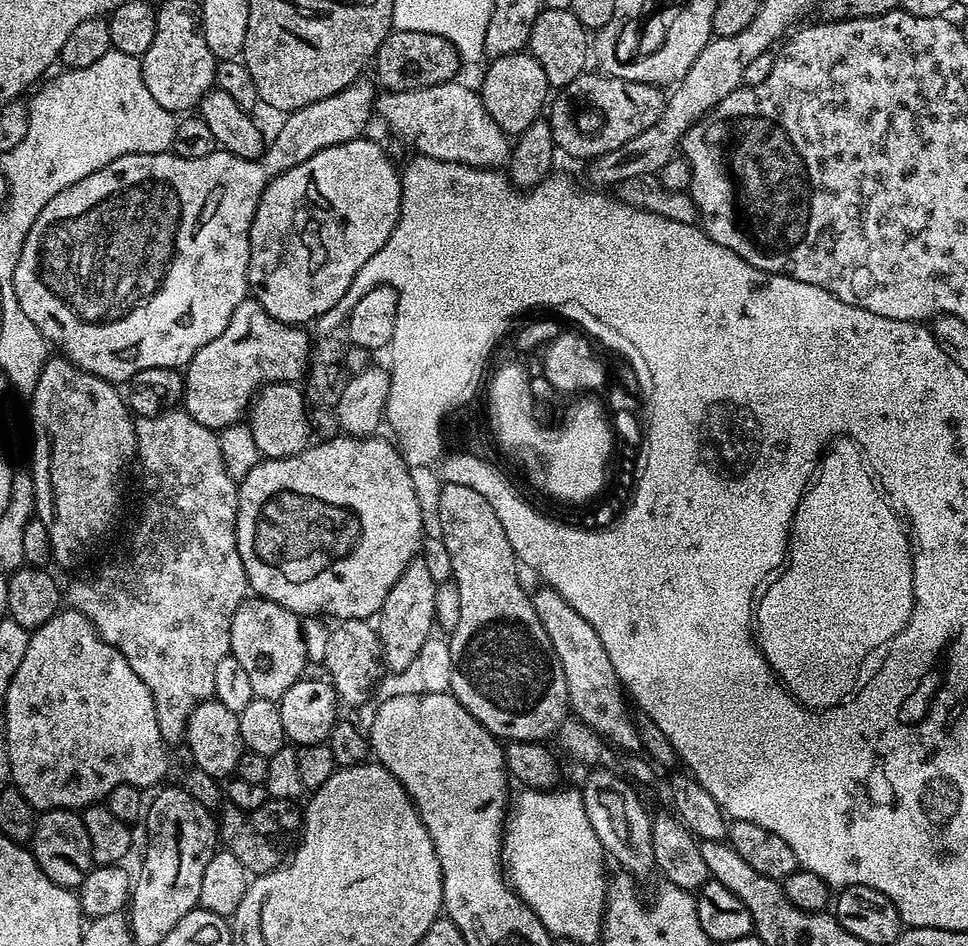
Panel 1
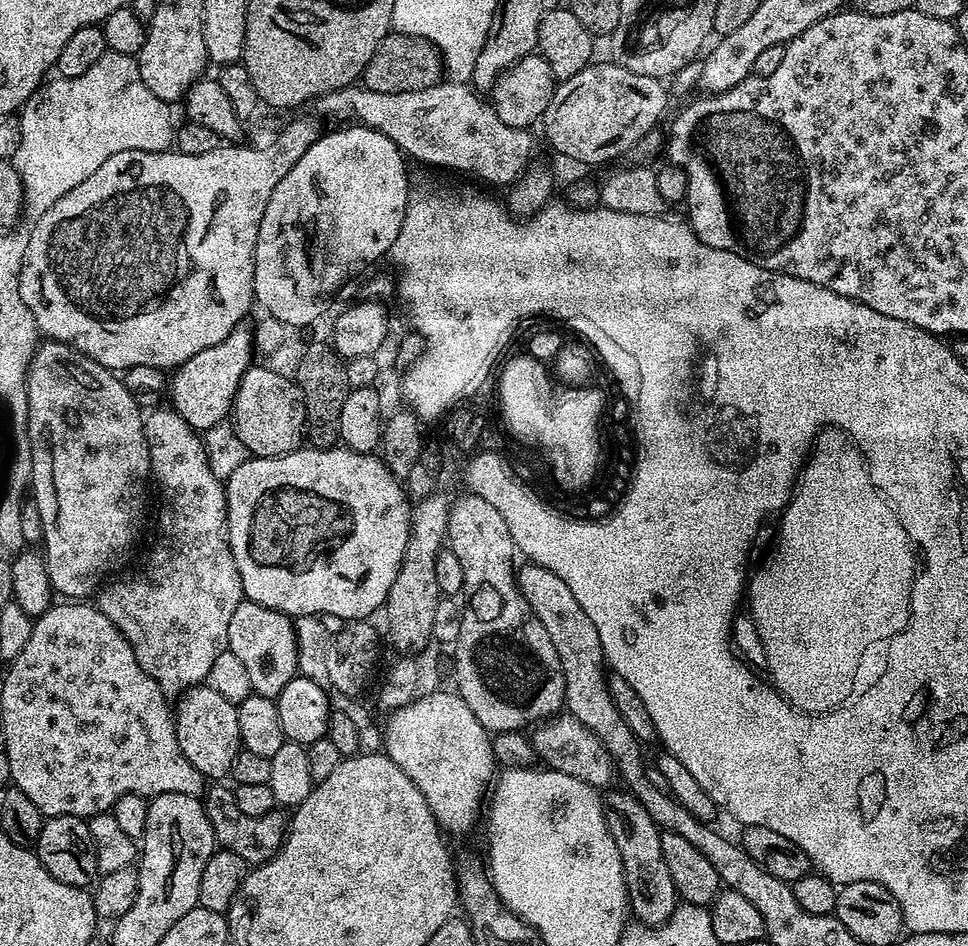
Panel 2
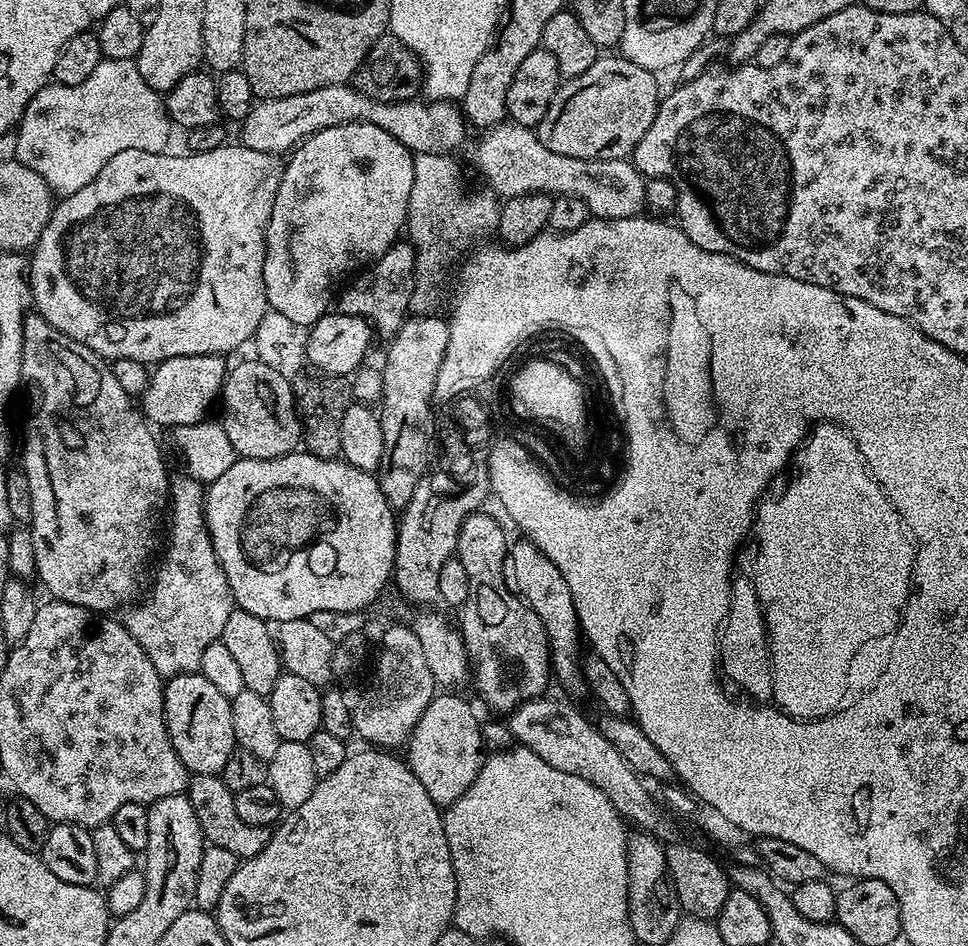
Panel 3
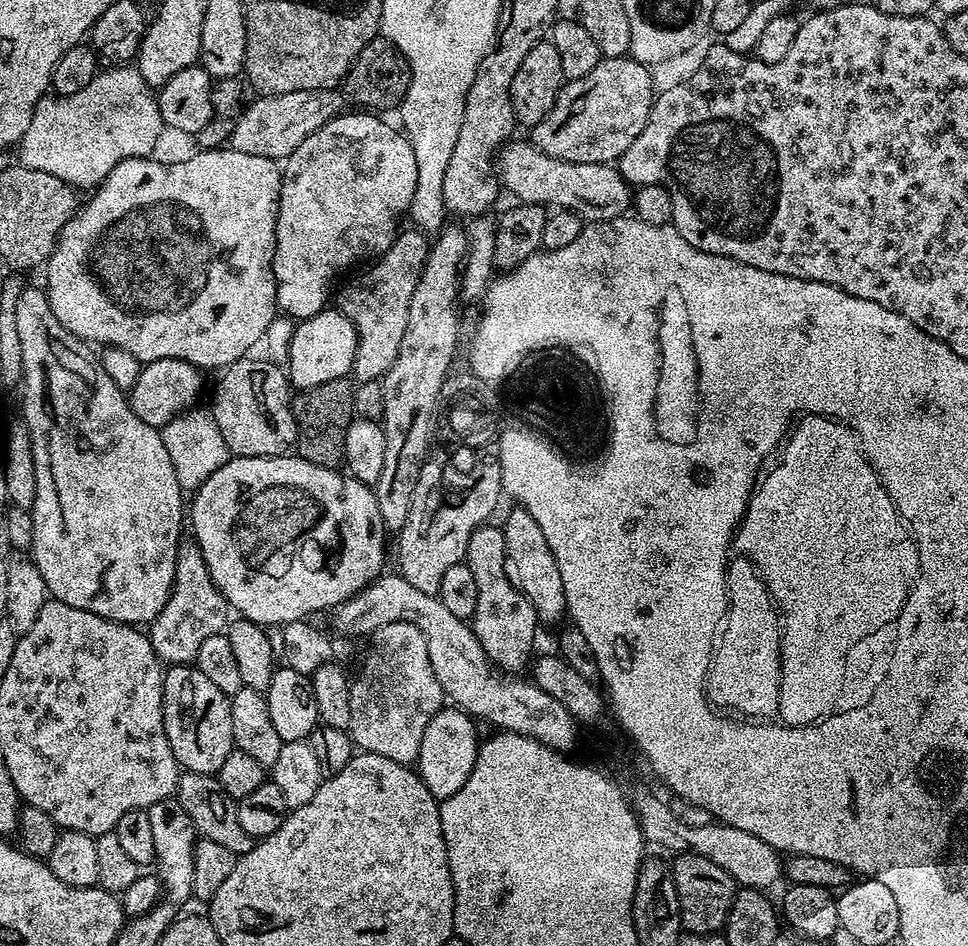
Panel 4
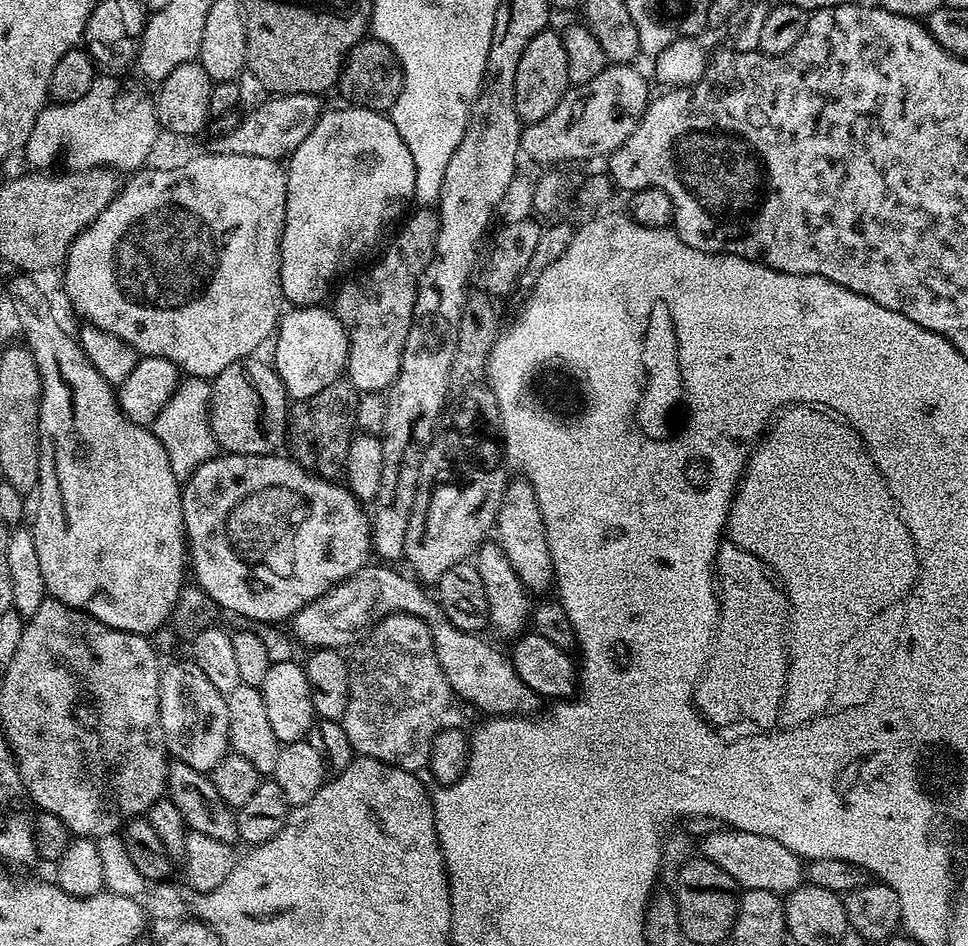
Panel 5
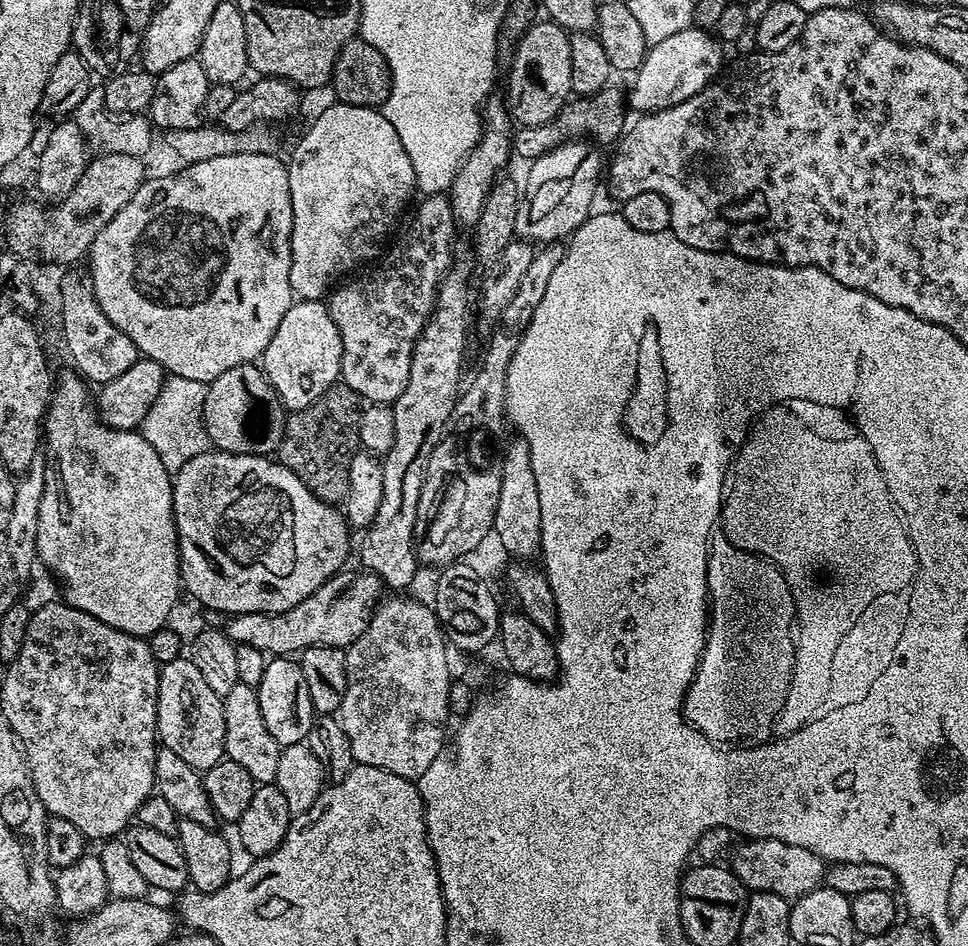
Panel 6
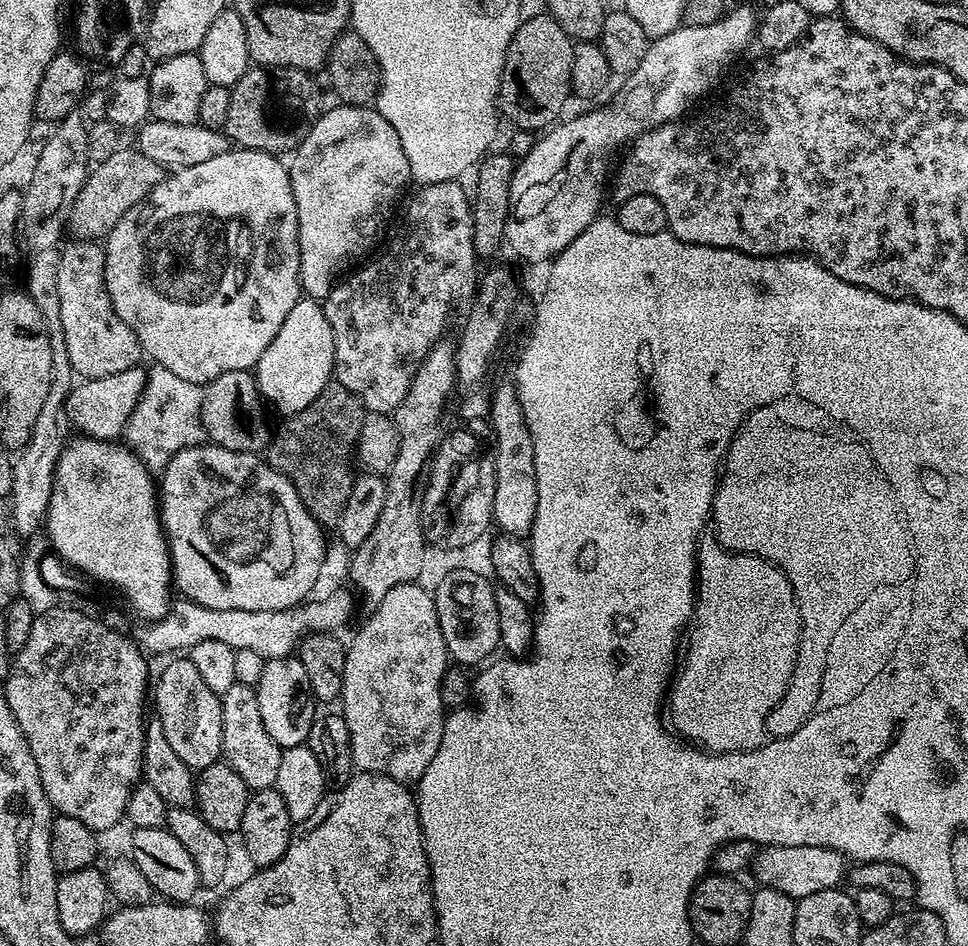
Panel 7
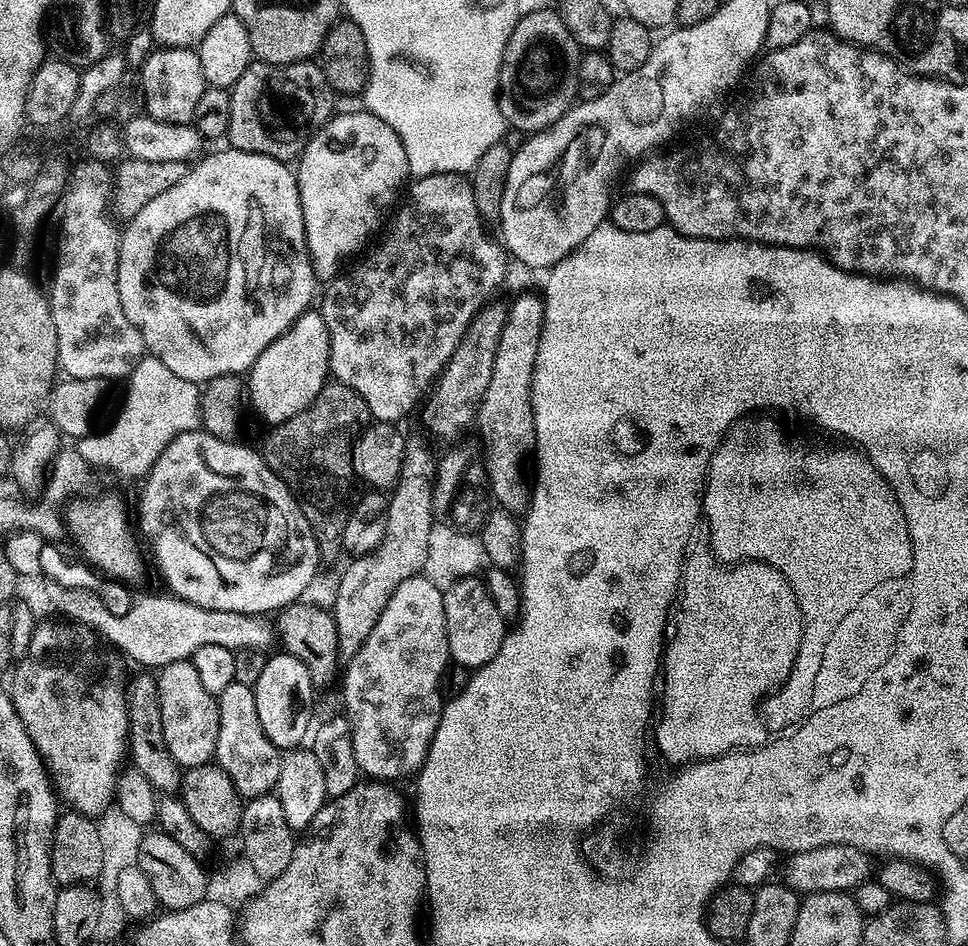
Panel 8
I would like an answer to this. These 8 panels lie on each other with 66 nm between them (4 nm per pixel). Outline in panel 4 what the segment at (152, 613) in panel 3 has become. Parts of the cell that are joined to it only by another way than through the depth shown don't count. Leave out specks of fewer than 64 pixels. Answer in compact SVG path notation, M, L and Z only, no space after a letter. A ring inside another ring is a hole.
M194 542L181 543L176 555L176 581L166 606L150 625L150 639L156 657L165 665L191 665L206 638L221 635L230 620L228 601L214 586L202 550Z

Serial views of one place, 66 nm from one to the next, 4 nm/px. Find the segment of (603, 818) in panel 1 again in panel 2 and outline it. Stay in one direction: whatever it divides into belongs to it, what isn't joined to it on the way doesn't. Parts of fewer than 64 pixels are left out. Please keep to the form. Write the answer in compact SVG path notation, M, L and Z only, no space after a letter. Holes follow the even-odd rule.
M624 790L612 791L603 793L602 803L608 829L614 838L614 846L618 846L618 858L622 858L628 907L639 923L648 928L656 928L659 924L667 922L678 903L674 878L670 878L666 858L662 858L661 829L651 820L635 797Z

